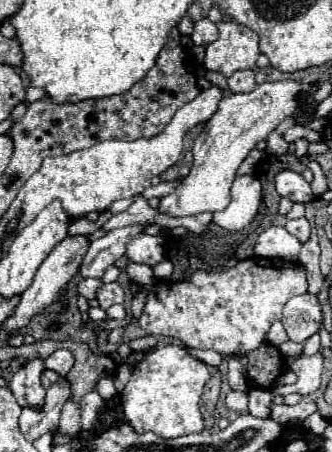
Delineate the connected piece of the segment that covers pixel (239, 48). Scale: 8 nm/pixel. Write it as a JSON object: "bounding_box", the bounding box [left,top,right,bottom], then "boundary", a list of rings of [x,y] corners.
{"bounding_box":[204,22,258,78],"boundary":[[[220,22],[218,40],[206,46],[204,66],[206,70],[216,70],[226,78],[238,70],[256,68],[258,34],[238,22]]]}

